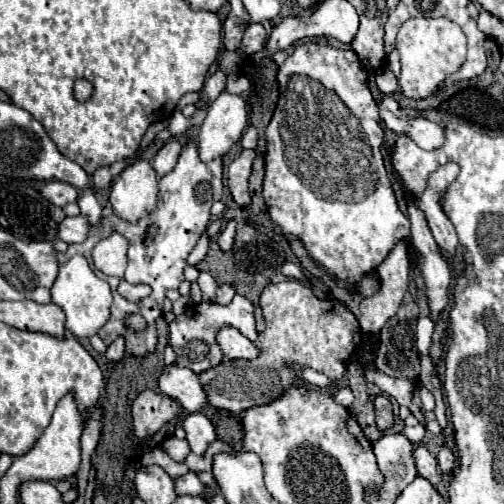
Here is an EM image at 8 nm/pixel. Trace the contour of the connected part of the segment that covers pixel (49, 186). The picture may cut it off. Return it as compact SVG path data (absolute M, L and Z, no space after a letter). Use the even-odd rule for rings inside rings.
M48 180L42 188L42 194L46 200L50 200L56 206L64 206L68 202L78 200L78 190L66 182L60 182L60 180Z

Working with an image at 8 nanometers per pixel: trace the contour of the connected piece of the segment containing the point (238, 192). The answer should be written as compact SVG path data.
M242 150L242 154L228 166L228 188L230 188L234 202L240 208L246 208L250 204L248 176L250 176L254 158L256 158L254 150Z

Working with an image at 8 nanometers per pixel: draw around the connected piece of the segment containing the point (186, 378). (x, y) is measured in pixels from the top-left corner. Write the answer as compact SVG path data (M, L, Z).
M168 364L158 376L158 388L162 394L174 398L188 412L198 412L206 406L206 394L198 382L198 376L184 366Z

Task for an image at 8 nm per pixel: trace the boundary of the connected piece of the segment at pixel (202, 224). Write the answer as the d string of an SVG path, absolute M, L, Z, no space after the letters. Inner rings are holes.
M190 138L186 146L180 152L178 164L174 166L172 172L160 178L160 192L158 192L158 206L152 214L140 218L136 224L130 224L116 214L110 218L102 220L100 226L92 226L86 242L82 244L70 244L64 254L58 254L60 264L66 262L66 258L72 258L74 254L82 254L92 262L92 248L100 242L100 236L106 238L112 232L118 232L126 236L128 240L128 266L124 272L124 280L132 284L148 284L152 288L152 294L148 298L142 298L138 302L130 302L124 296L118 294L118 278L108 276L108 284L112 286L112 308L110 308L110 318L108 322L98 330L98 336L104 340L104 344L110 344L118 334L124 334L126 338L126 352L134 356L146 356L148 352L154 352L158 336L156 336L156 318L162 316L162 302L166 298L168 288L178 288L180 282L184 280L184 266L188 254L194 250L198 238L206 232L208 222L210 222L210 206L212 202L222 198L222 158L214 158L210 162L202 162L198 156L198 142L196 138ZM130 314L140 314L146 318L146 328L144 330L132 330L126 326L126 318Z

